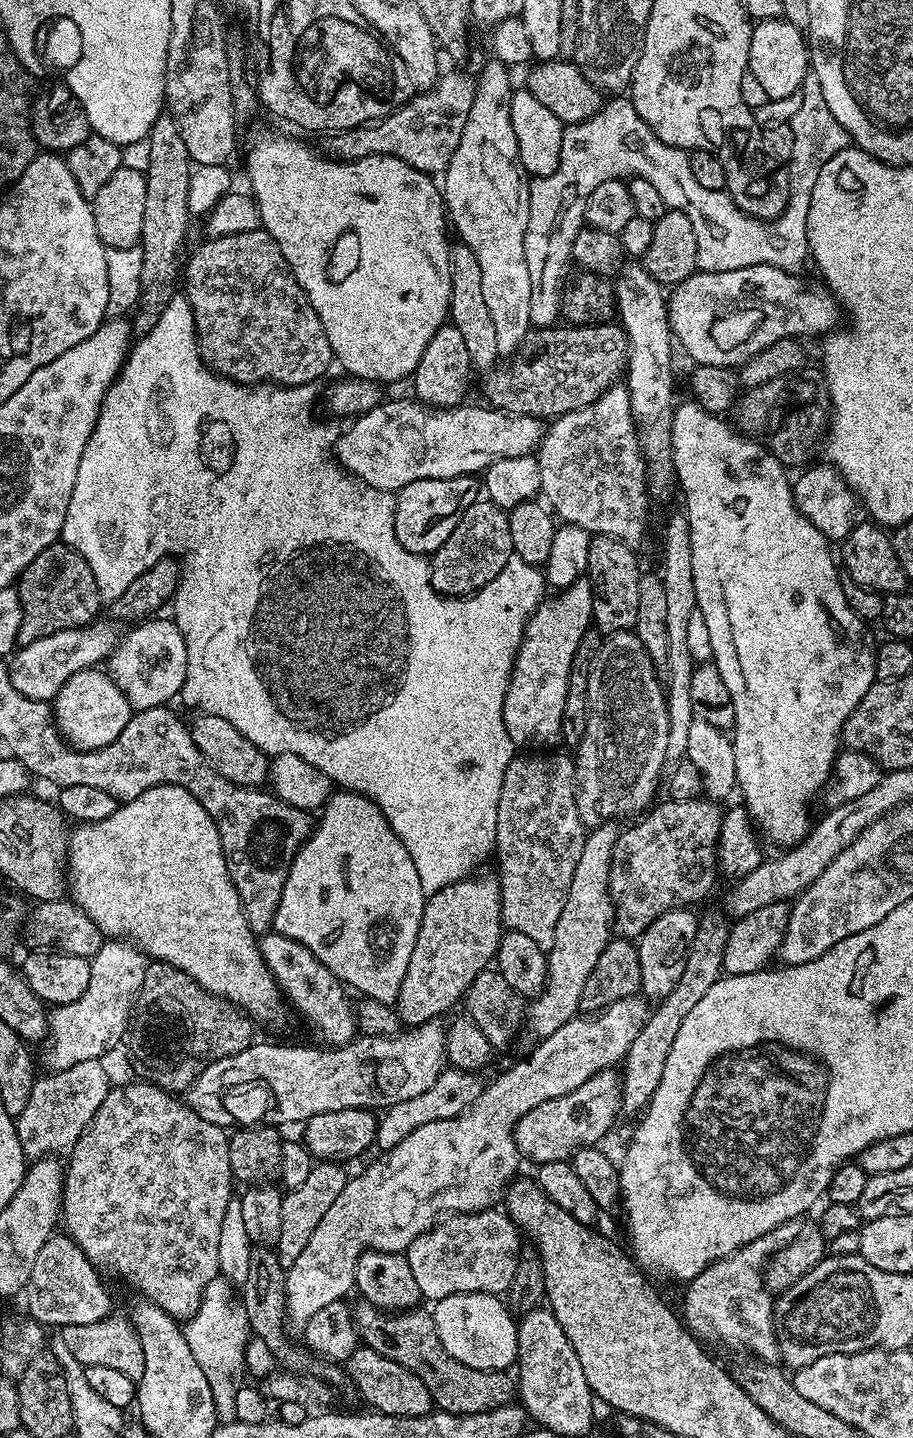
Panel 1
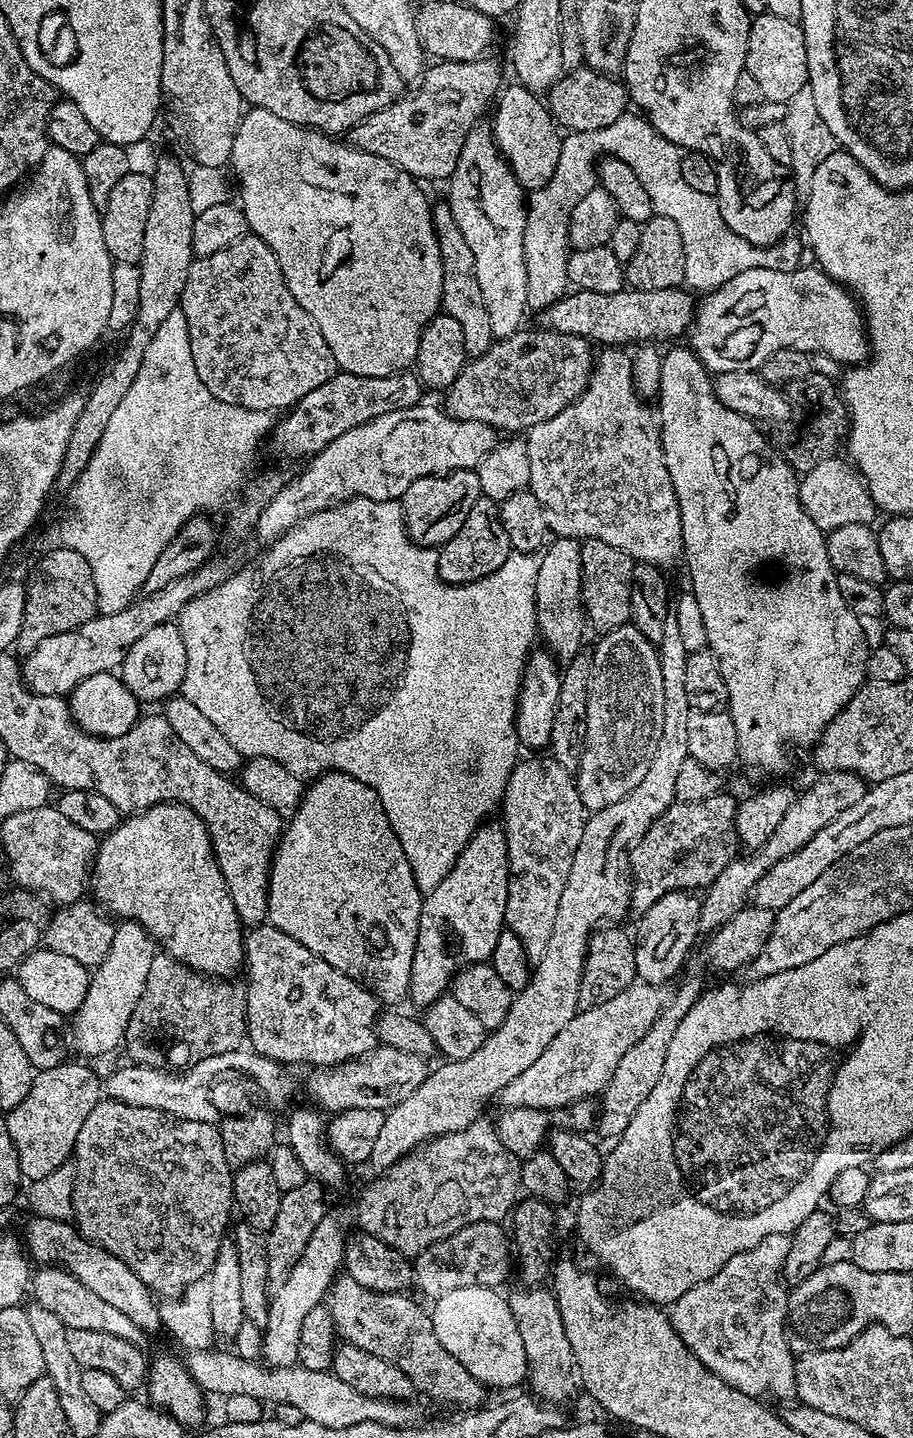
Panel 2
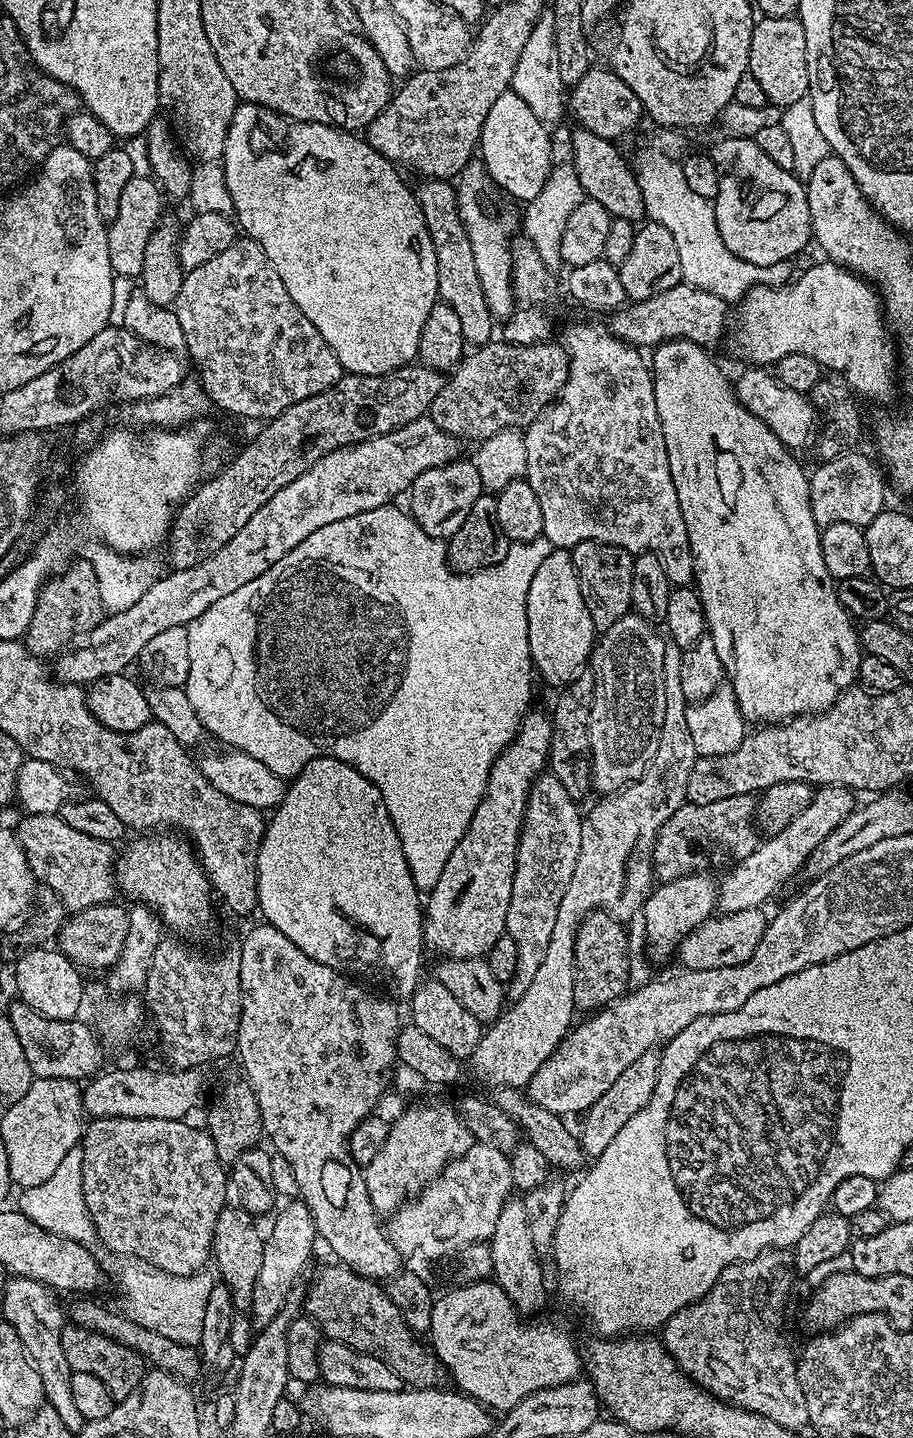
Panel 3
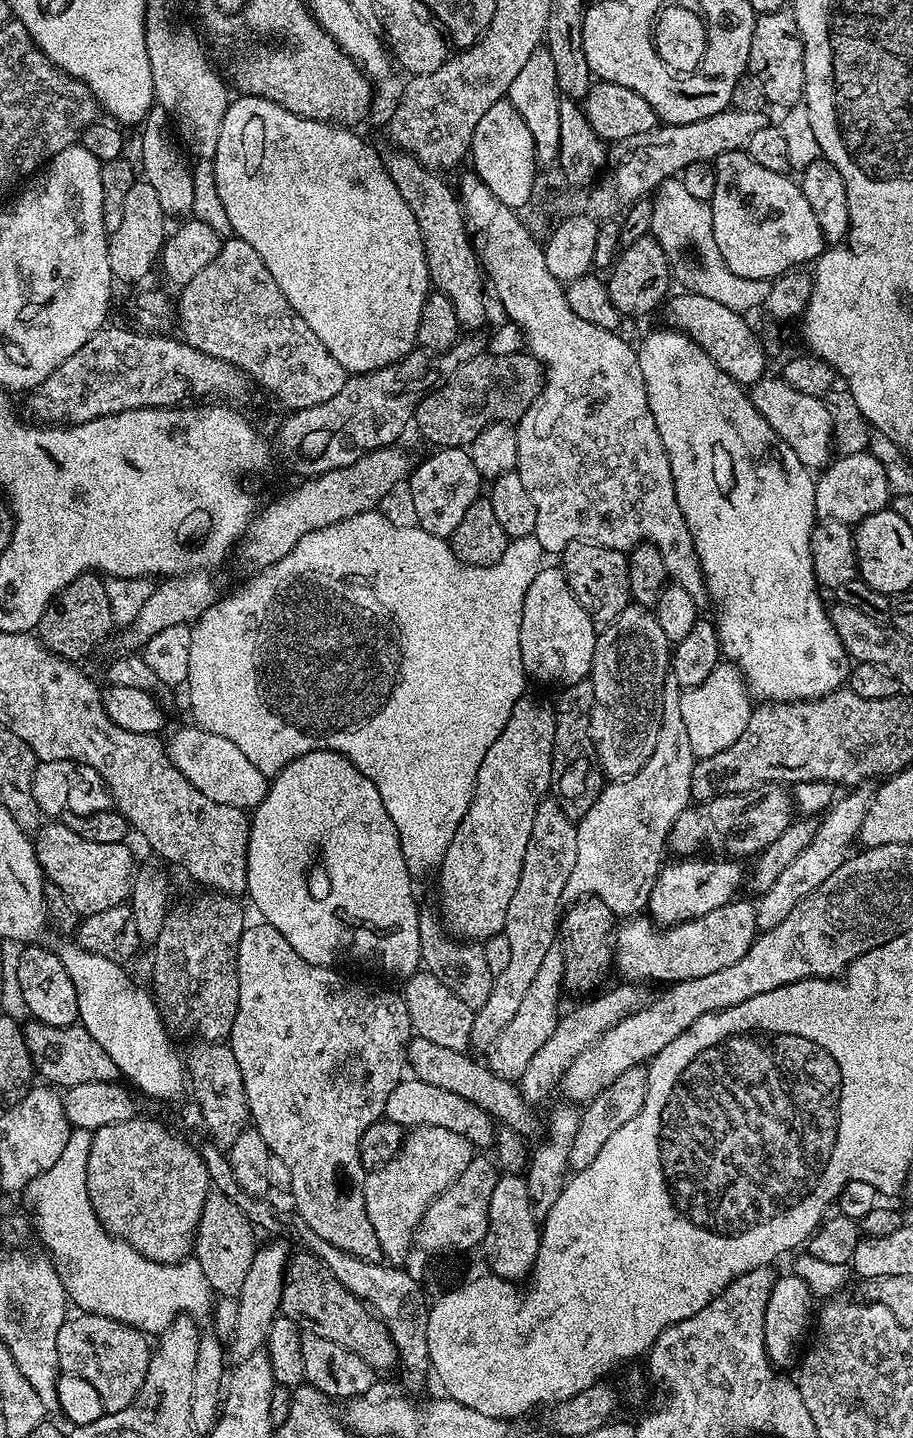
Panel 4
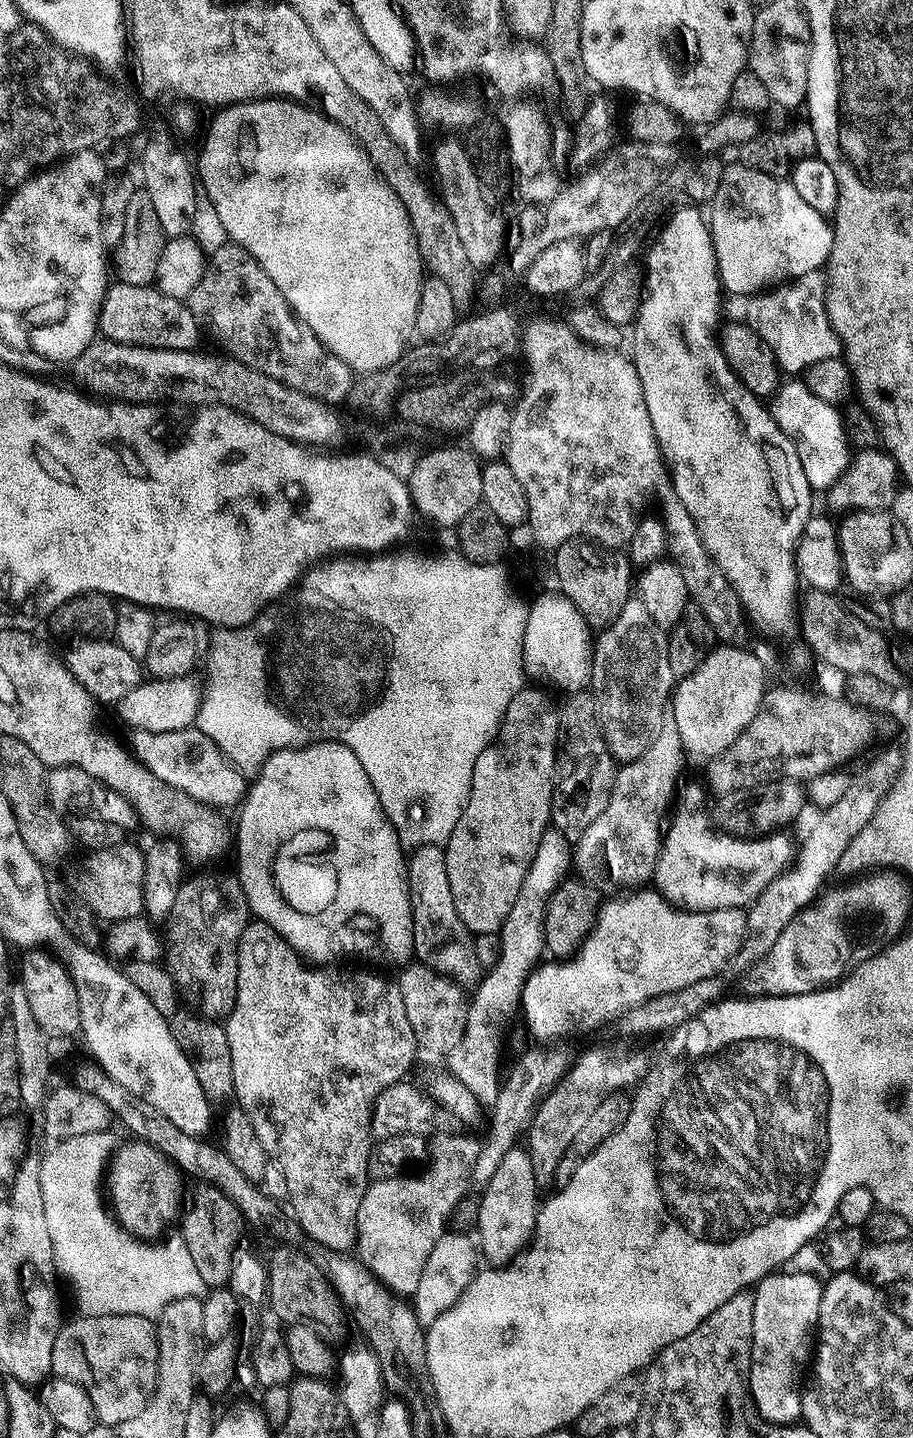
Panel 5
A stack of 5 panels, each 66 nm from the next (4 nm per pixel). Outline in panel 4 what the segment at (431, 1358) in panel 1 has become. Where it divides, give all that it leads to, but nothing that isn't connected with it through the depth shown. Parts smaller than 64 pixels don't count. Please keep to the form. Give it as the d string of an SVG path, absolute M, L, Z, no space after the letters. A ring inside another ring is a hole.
M298 1252L289 1259L280 1312L297 1324L306 1320L315 1326L312 1328L315 1335L346 1347L377 1372L397 1365L396 1347L384 1324L364 1301L346 1291L344 1284L338 1282L329 1268L312 1253Z

